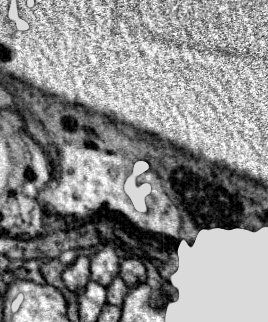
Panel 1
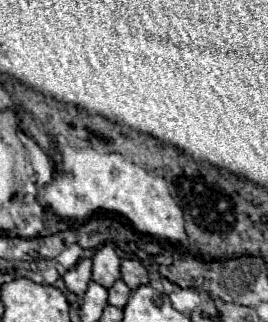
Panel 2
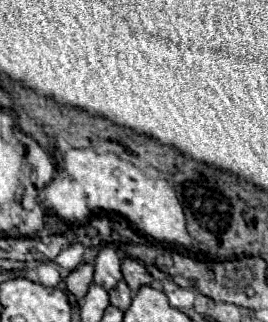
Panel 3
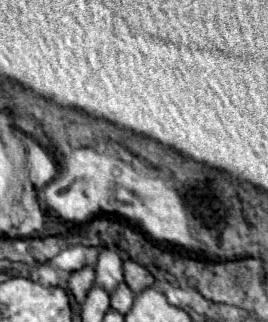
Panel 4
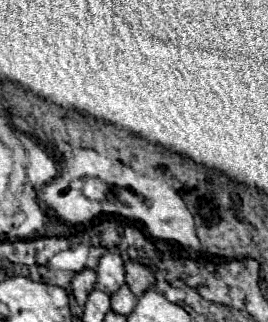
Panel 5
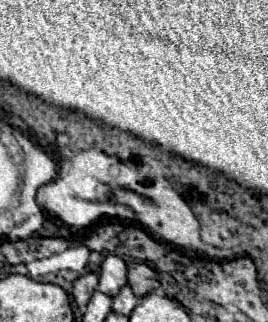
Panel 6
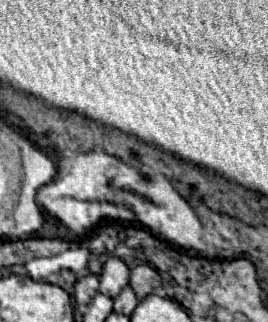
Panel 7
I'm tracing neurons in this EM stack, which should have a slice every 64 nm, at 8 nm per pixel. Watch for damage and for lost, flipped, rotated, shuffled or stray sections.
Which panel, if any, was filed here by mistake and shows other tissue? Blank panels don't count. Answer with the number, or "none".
none

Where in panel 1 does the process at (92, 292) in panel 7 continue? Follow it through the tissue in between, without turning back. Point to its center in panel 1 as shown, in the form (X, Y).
(78, 275)

